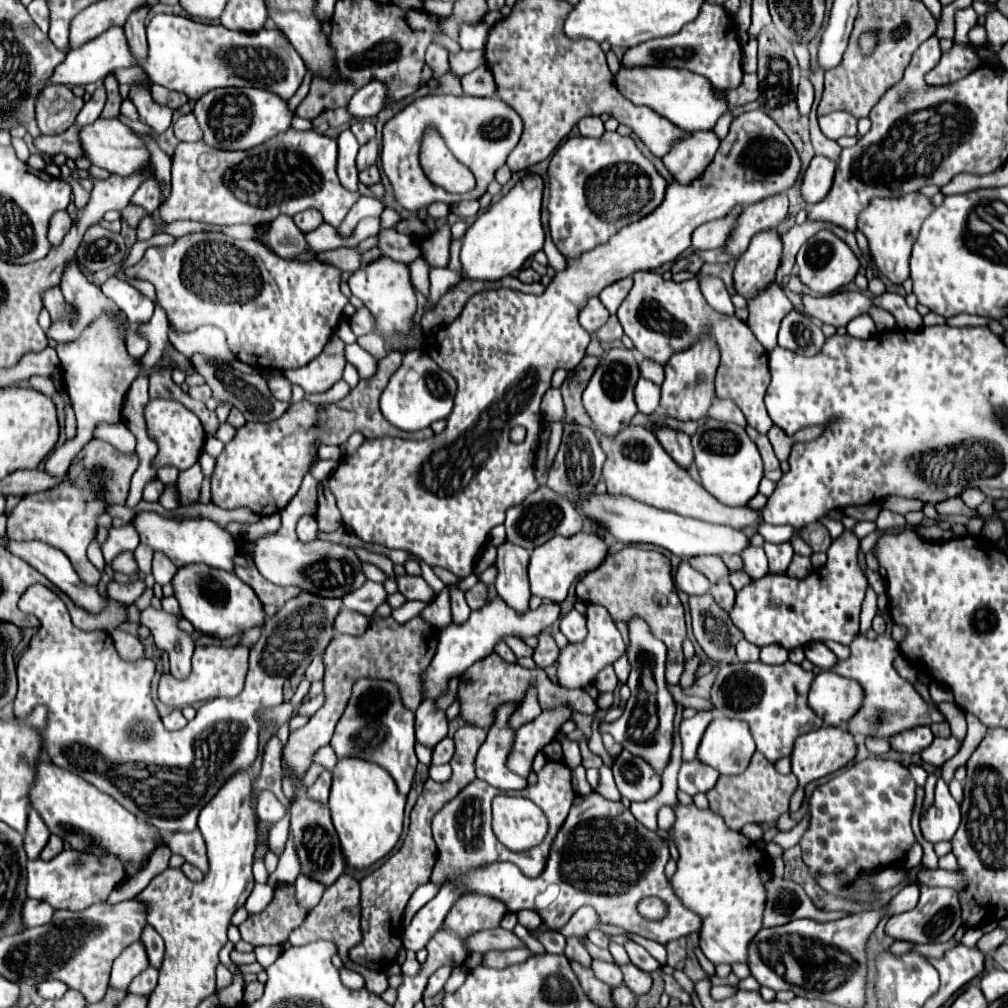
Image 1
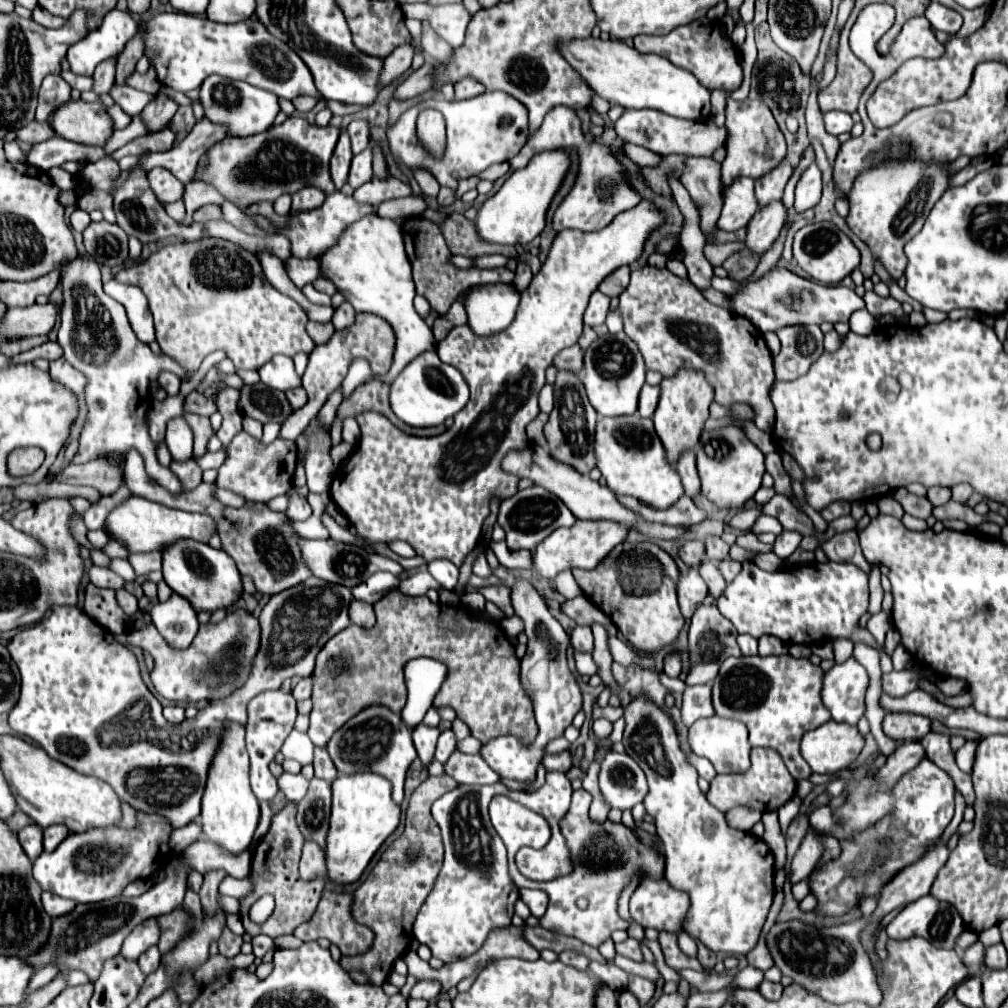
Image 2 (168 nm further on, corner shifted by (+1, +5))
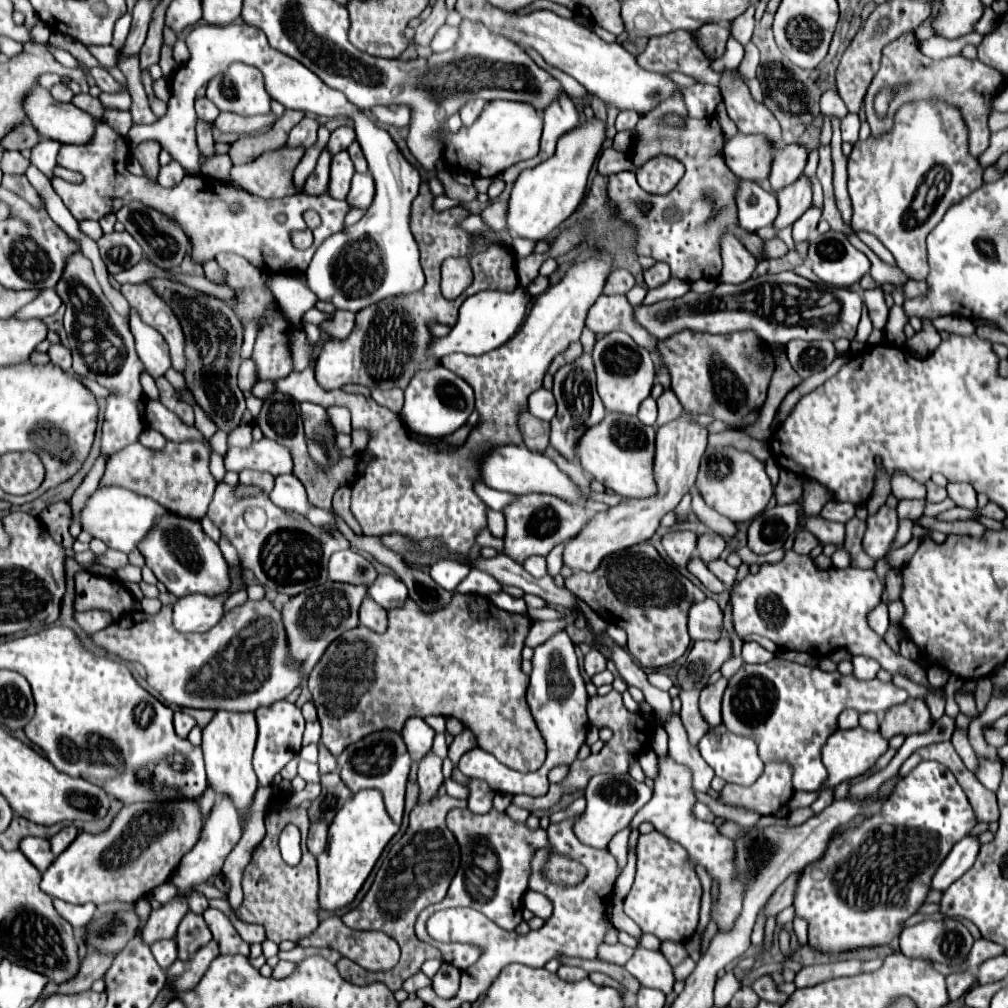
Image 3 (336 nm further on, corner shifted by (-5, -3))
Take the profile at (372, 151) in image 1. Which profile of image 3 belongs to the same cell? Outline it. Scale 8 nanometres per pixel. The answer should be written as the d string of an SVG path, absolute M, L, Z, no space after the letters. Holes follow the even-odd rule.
M354 174L352 188L346 196L346 202L350 208L362 208L366 210L374 198L374 180L370 174Z

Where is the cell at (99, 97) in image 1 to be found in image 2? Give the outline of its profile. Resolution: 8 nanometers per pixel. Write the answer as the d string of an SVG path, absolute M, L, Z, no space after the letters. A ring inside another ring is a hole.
M110 58L110 60L104 60L96 68L96 72L92 76L92 80L94 80L92 92L96 92L98 96L108 94L108 90L114 86L114 64L116 64L116 58Z

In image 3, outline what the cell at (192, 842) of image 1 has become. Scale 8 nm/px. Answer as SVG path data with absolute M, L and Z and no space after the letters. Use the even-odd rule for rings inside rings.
M209 907L204 912L204 920L206 920L214 940L220 944L222 954L242 954L242 956L250 954L250 944L240 938L240 934L234 930L230 920L220 910Z

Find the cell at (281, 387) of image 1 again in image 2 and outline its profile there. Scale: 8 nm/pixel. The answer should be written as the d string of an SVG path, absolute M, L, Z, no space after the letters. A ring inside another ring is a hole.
M302 386L288 390L288 392L286 392L286 398L288 398L288 402L290 402L292 406L300 406L300 404L304 406L304 402L308 400L308 398L306 398L306 390L304 390Z

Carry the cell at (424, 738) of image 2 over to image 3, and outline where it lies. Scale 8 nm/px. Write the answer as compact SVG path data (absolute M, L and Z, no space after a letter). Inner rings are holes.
M430 752L420 762L420 768L418 768L418 786L420 786L418 804L430 802L438 794L442 782L444 782L444 776L442 776L442 760L434 752Z

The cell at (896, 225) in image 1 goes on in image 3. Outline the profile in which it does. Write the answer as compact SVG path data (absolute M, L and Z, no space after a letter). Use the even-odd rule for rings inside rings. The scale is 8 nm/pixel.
M914 100L904 104L894 114L894 126L890 132L856 142L848 156L848 192L854 206L852 228L854 232L866 230L874 234L912 280L926 280L930 272L926 236L938 226L950 206L982 186L982 174L984 168L978 158L968 152L968 126L958 106L942 100Z

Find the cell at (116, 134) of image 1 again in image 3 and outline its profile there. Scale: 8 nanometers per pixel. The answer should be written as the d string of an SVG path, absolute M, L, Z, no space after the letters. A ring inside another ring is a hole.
M34 86L32 90L28 90L28 94L22 100L22 108L26 114L26 120L30 120L30 124L36 128L36 132L42 138L50 138L56 142L64 142L64 144L78 144L78 142L86 142L92 138L94 134L94 118L82 110L78 110L74 104L62 104L58 100L54 100L50 96L50 92L42 86Z

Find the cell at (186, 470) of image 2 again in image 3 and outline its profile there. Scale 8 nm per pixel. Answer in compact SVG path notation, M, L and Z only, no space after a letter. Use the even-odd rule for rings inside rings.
M200 440L166 442L162 450L150 450L140 442L134 442L110 458L100 486L122 486L140 496L154 498L160 506L168 508L170 512L178 512L182 516L200 520L208 512L216 488L216 480L212 478L208 464L210 448Z

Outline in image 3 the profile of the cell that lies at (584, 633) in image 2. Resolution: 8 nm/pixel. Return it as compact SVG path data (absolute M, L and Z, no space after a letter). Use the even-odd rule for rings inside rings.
M590 650L590 652L586 654L586 658L584 658L584 670L586 670L586 674L592 678L594 674L606 670L606 658L604 658L598 650Z

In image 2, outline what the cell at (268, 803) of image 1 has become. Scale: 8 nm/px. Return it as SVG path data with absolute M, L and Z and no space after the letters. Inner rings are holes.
M282 690L262 692L256 698L252 698L248 704L246 748L250 754L250 784L258 802L272 802L278 794L278 784L276 778L270 774L268 764L274 760L282 742L294 728L294 720L296 720L296 700L292 698L292 694L284 694Z

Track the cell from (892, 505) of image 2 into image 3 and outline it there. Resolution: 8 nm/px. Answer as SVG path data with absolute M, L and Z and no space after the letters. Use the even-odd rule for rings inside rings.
M900 500L898 502L898 518L910 518L910 520L918 520L924 514L924 506L926 500Z

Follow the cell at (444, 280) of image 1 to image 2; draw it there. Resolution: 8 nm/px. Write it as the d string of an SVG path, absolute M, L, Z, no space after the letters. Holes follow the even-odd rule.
M501 254L482 255L474 258L474 267L476 268L496 268L504 267L508 259Z

